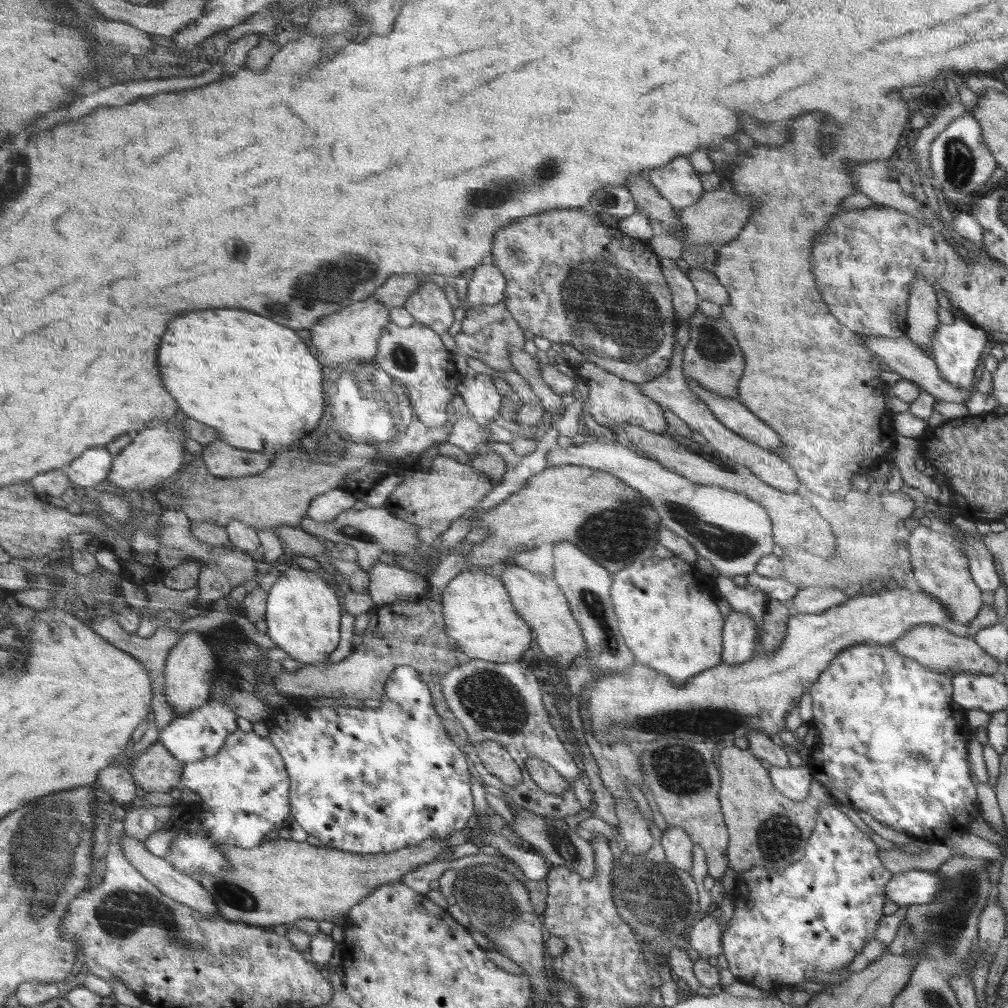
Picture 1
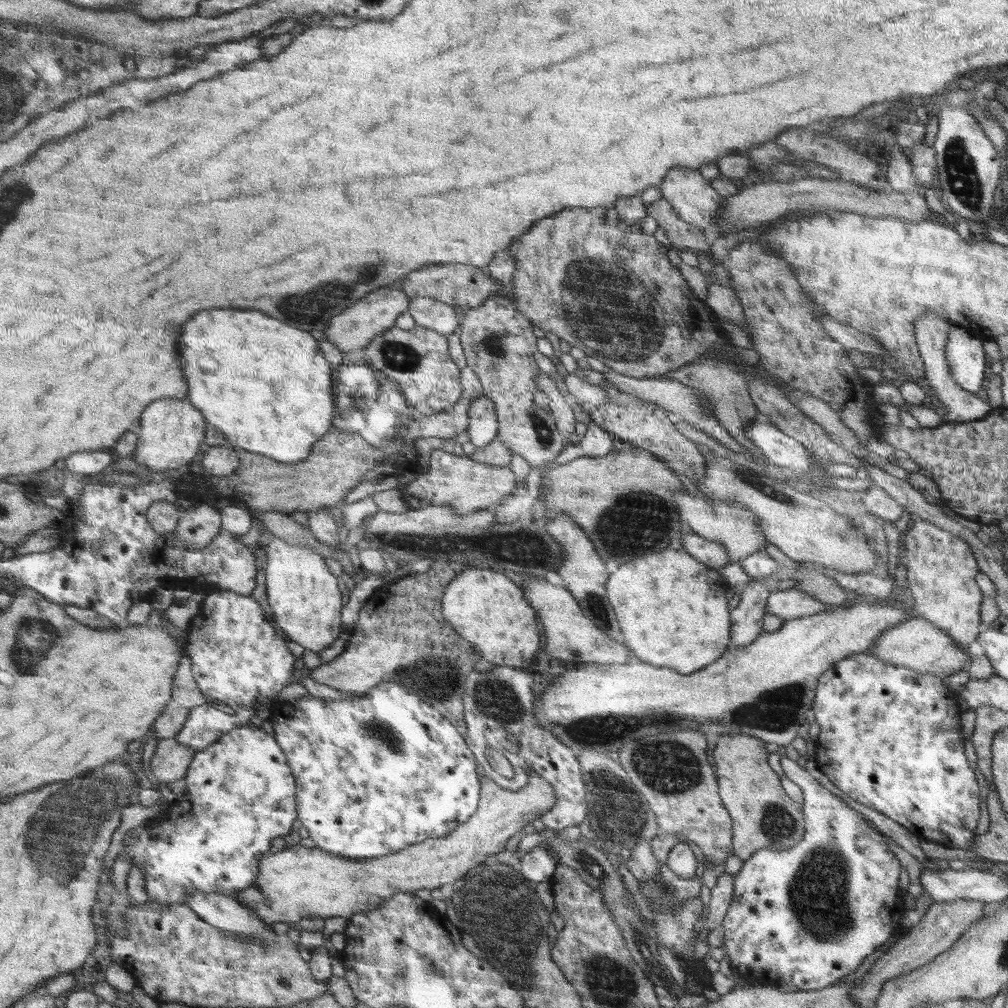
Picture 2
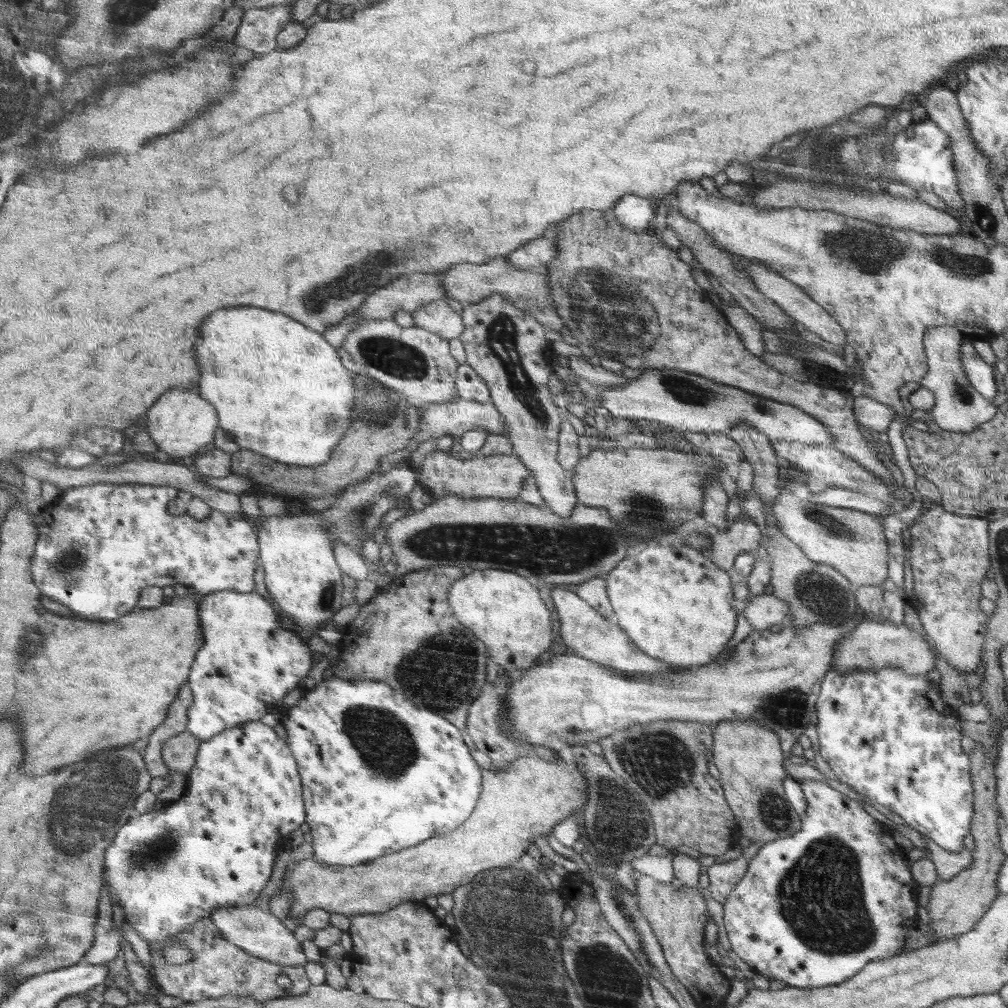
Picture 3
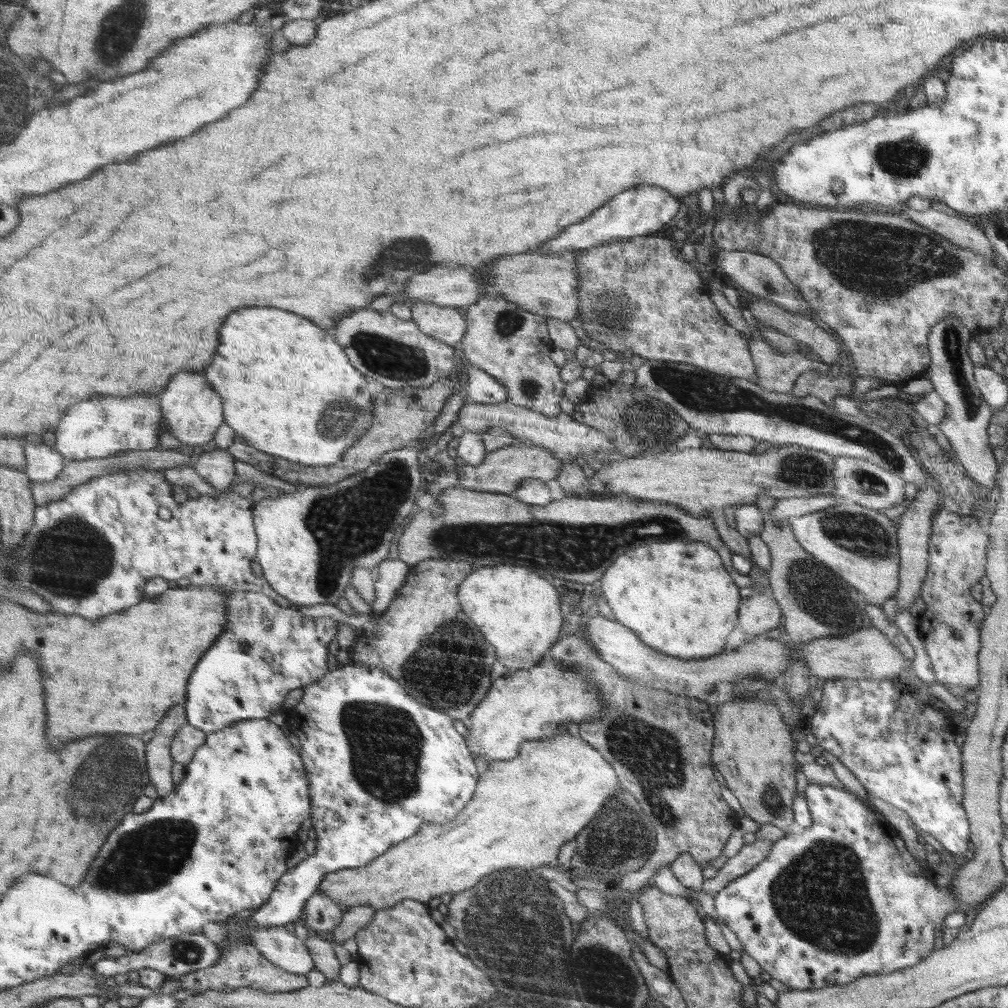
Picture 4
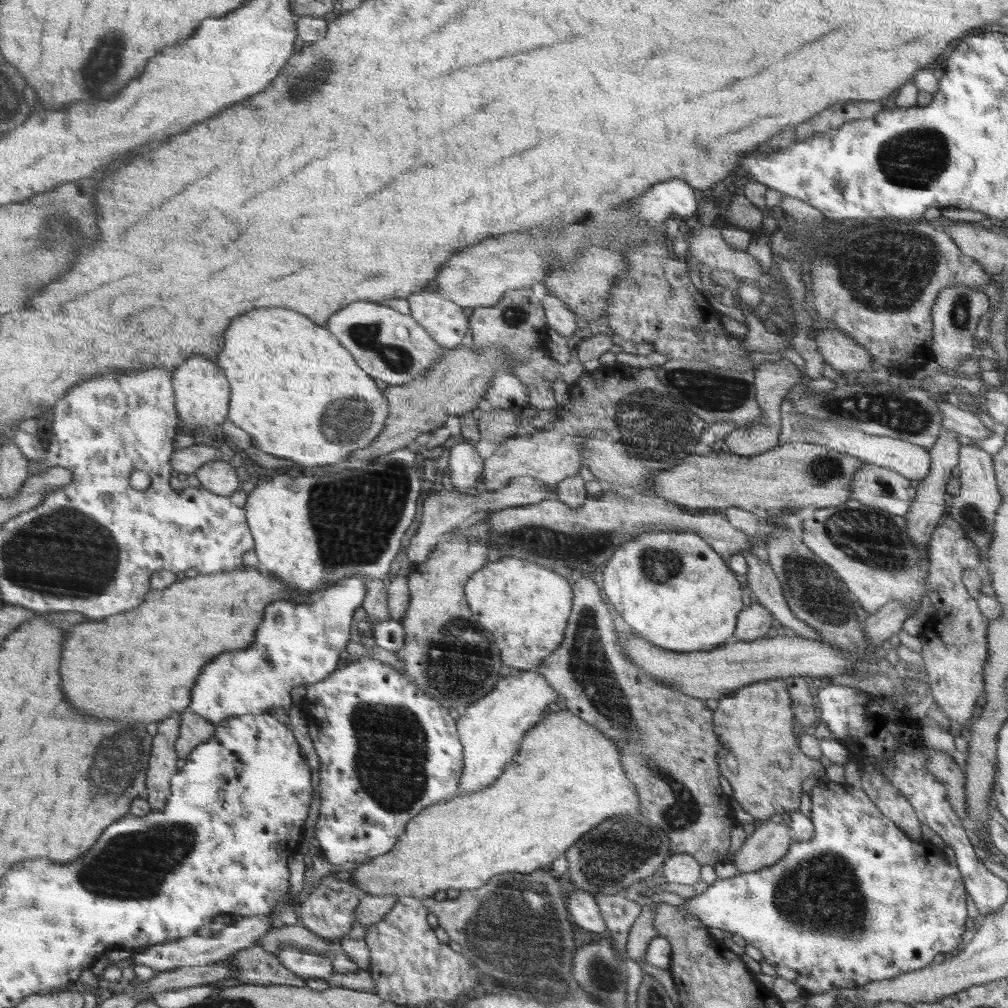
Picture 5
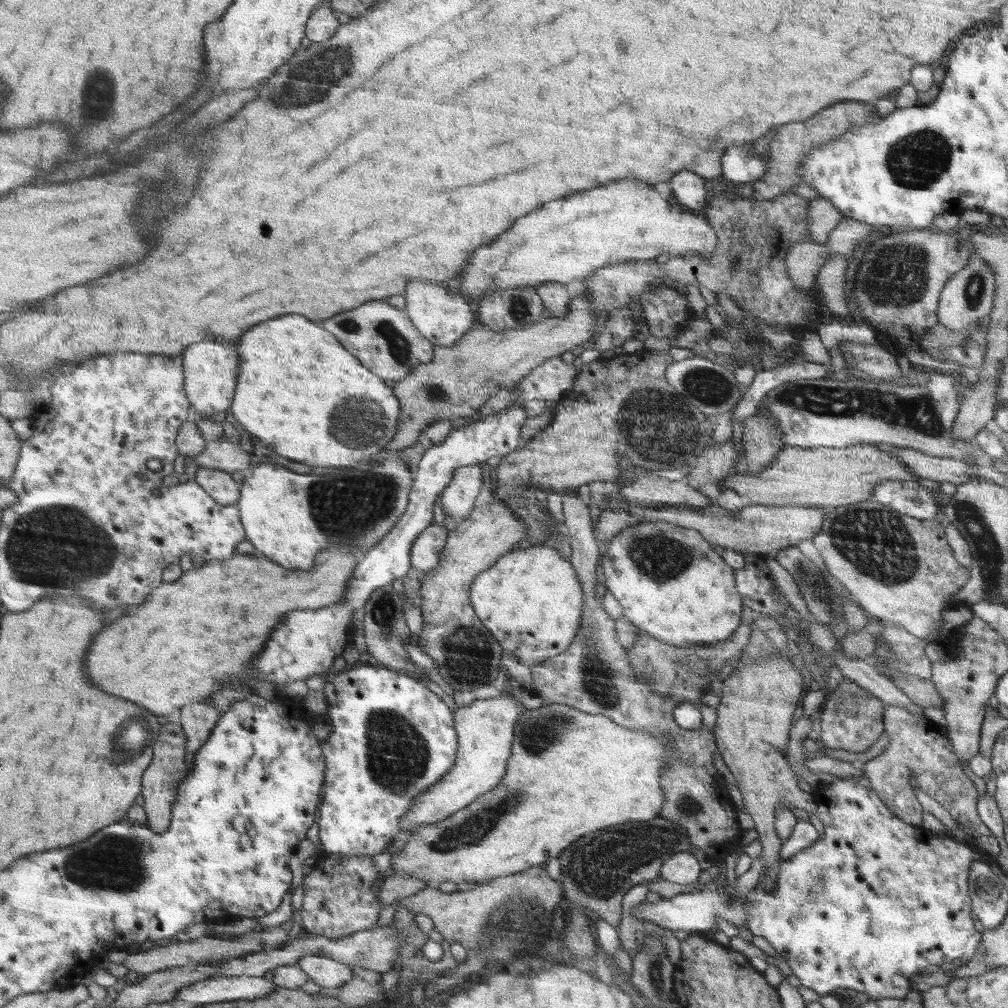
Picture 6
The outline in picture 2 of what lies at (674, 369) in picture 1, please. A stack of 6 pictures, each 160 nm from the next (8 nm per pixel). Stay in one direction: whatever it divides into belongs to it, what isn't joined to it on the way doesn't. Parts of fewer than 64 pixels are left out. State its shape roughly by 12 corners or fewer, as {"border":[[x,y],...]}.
{"border":[[577,367],[580,380],[606,381],[713,436],[752,462],[714,415],[703,413],[690,387],[669,375],[632,378]]}

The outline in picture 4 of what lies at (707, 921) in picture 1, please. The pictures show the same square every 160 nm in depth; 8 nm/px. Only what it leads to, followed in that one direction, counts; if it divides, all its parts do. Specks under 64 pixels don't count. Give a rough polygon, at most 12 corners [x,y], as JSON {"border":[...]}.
{"border":[[758,839],[704,879],[702,892],[714,897],[729,882],[769,855],[772,843]]}

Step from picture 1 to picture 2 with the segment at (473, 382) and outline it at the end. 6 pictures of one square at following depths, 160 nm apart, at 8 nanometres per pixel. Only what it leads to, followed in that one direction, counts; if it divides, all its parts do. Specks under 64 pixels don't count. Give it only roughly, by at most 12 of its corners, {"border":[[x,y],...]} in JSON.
{"border":[[484,393],[470,403],[470,442],[494,442],[499,427],[494,401]]}

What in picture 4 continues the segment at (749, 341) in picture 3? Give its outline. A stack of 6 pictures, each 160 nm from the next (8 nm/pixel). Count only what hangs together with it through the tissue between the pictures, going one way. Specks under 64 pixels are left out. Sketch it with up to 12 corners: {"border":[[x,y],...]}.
{"border":[[752,329],[749,351],[765,391],[790,394],[803,372],[829,364],[799,351],[779,354]]}

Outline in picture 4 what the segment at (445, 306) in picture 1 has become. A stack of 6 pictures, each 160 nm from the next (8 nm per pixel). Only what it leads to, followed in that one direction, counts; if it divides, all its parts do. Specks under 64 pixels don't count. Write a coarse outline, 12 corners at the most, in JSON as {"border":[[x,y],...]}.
{"border":[[410,304],[411,320],[424,334],[455,344],[466,325],[458,310]]}

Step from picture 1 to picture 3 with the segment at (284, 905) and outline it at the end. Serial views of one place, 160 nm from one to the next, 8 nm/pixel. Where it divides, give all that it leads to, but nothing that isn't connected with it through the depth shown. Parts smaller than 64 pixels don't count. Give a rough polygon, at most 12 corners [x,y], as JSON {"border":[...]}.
{"border":[[553,750],[485,770],[449,834],[349,867],[288,867],[290,918],[348,918],[515,865],[590,785]]}

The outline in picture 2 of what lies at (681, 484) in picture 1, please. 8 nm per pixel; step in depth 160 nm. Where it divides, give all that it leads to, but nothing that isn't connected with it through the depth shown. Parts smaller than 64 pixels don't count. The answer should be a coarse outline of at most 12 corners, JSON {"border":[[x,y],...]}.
{"border":[[673,494],[689,532],[739,563],[764,550],[757,516],[742,505]]}

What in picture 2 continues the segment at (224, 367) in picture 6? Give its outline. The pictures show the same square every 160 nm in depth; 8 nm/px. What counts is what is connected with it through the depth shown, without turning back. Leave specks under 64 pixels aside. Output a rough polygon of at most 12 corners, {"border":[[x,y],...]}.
{"border":[[188,397],[145,410],[133,457],[154,477],[192,463],[209,427]]}

